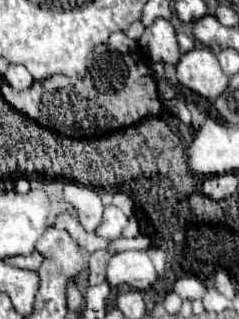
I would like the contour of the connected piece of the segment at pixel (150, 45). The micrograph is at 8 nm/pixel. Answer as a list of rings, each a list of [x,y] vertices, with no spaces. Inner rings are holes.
[[[156,18],[154,24],[144,30],[140,38],[140,46],[146,54],[150,54],[152,62],[178,66],[180,56],[182,56],[178,42],[176,42],[174,26],[162,18]]]

